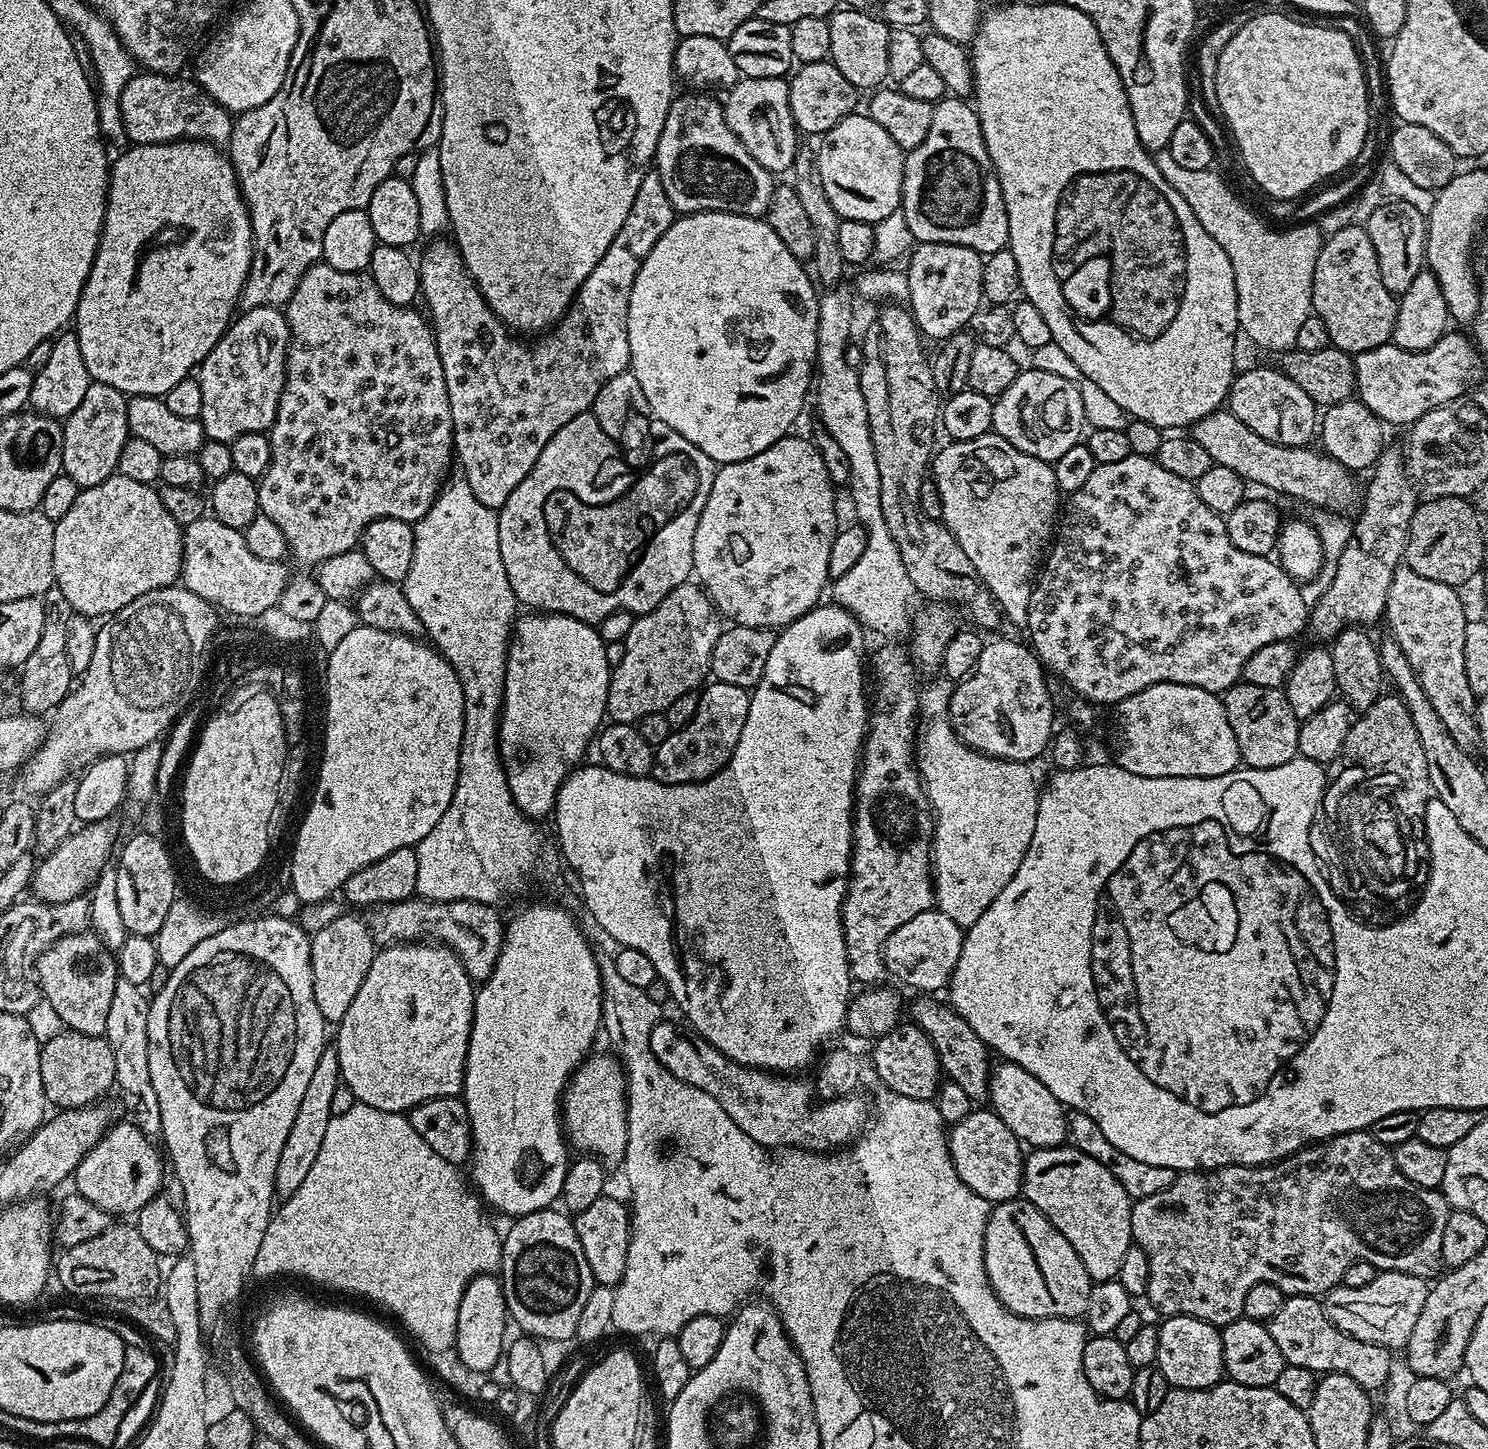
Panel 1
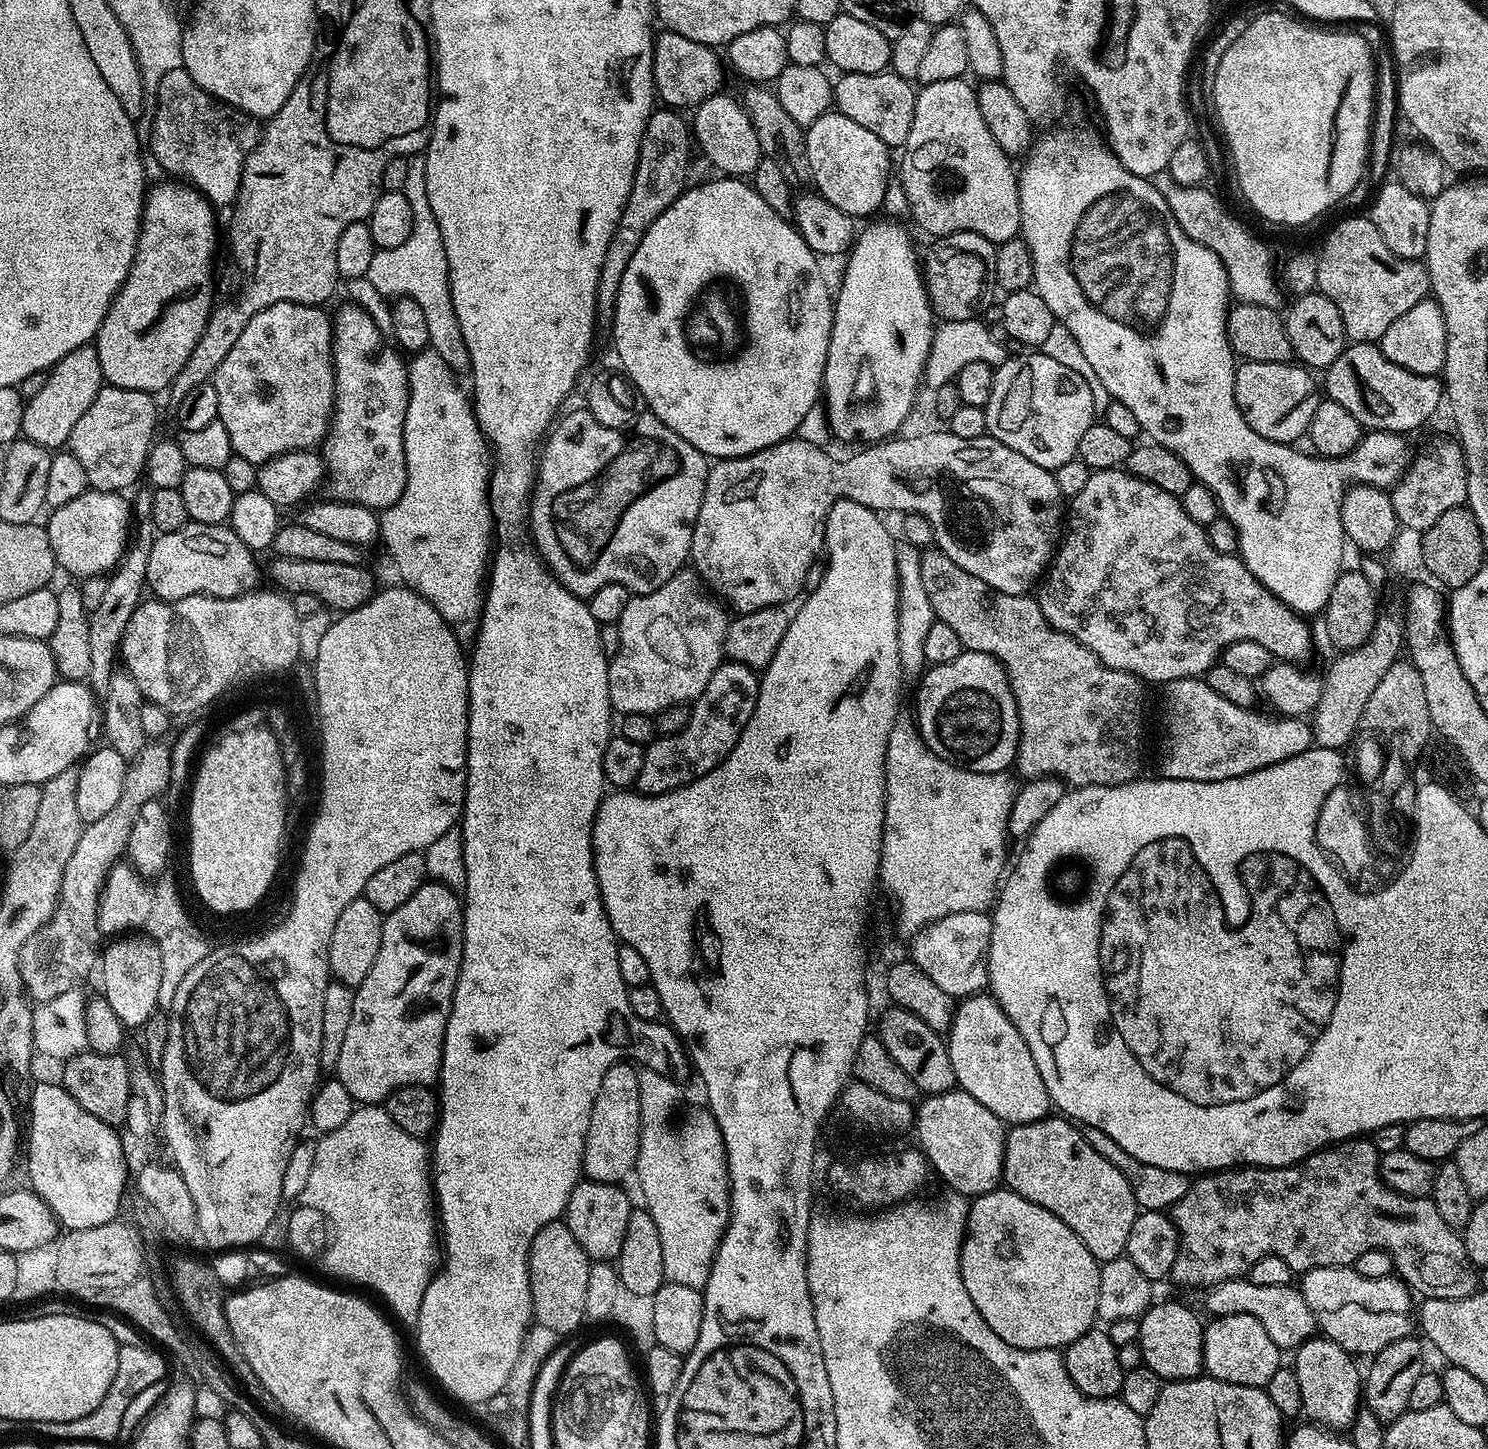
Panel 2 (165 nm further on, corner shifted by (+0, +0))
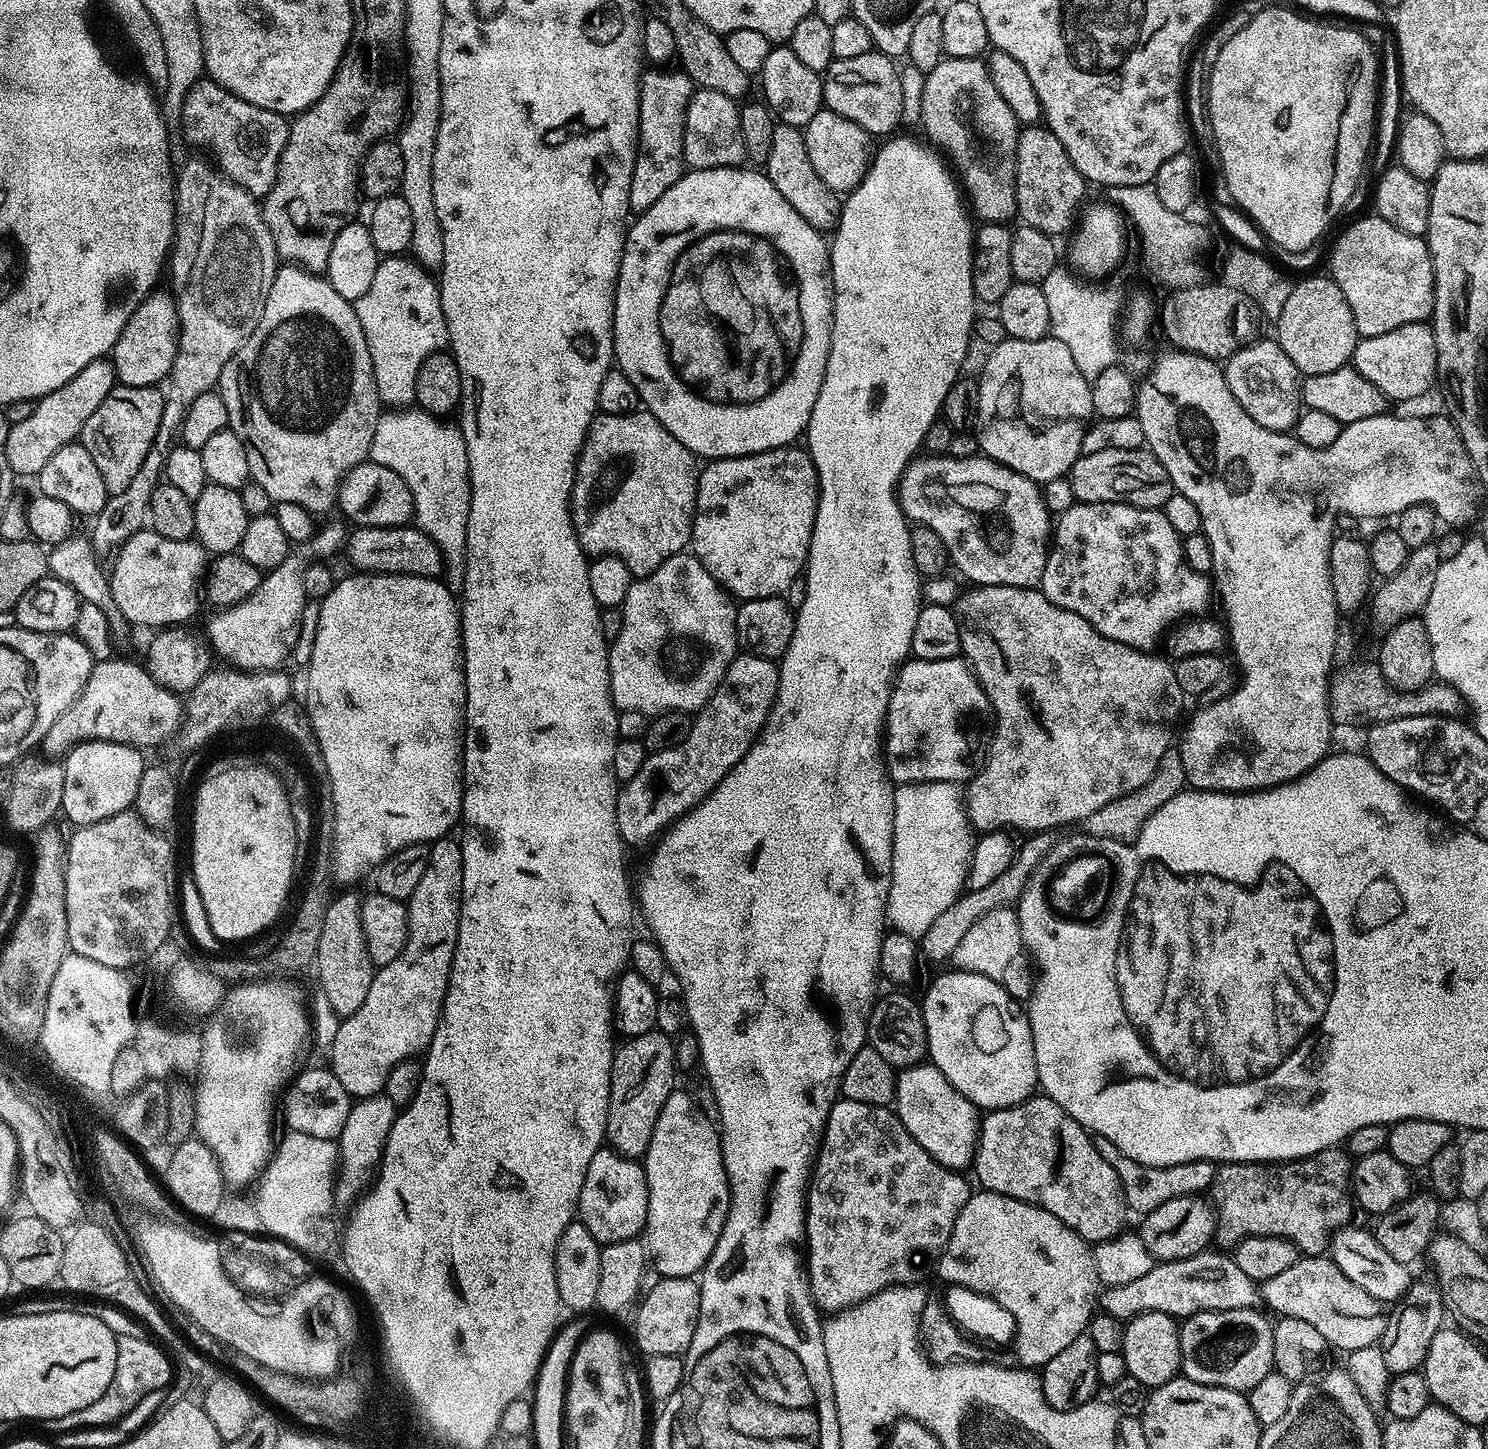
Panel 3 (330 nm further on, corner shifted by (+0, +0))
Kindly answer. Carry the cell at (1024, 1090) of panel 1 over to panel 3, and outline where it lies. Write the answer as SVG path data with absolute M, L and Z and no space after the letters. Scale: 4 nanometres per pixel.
M951 970L936 976L924 992L922 1007L928 1039L927 1059L954 1087L980 1110L1013 1108L1028 1100L1037 1091L1040 1079L1034 1058L1034 1038L1028 1025L1025 1009L1011 996L1005 985L994 982L982 974Z

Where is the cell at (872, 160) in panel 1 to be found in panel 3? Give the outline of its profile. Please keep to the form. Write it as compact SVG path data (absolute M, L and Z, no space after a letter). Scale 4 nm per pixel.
M826 107L814 114L814 118L810 118L810 122L804 125L802 131L806 154L810 154L810 163L813 164L818 178L822 178L822 182L826 182L832 192L853 192L868 173L874 155L874 144L868 132L862 130L858 122L850 122L850 118L842 118L842 114L834 114Z

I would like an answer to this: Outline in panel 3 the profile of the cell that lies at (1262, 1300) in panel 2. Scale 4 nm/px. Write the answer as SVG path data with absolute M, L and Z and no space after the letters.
M1205 1250L1197 1256L1181 1260L1153 1263L1152 1268L1142 1274L1142 1278L1126 1282L1126 1286L1105 1287L1098 1300L1099 1307L1125 1322L1143 1312L1161 1312L1167 1316L1187 1318L1195 1312L1256 1308L1257 1281L1246 1278L1246 1273L1232 1261L1231 1255L1220 1250L1212 1251Z

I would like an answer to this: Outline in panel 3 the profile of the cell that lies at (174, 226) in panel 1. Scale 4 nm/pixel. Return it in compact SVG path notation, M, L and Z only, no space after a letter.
M153 290L130 314L130 322L122 330L118 342L110 353L116 367L116 379L125 388L146 388L159 385L171 373L176 357L176 338L180 319L176 317L175 299L167 291Z

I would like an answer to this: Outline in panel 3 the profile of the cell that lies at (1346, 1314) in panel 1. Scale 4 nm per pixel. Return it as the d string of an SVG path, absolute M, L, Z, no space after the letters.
M1327 1255L1304 1256L1283 1274L1263 1281L1262 1300L1268 1303L1267 1311L1276 1312L1277 1317L1289 1316L1310 1322L1310 1326L1322 1334L1325 1345L1332 1347L1333 1344L1344 1354L1379 1345L1380 1336L1388 1325L1385 1305L1366 1294L1362 1286L1354 1286Z

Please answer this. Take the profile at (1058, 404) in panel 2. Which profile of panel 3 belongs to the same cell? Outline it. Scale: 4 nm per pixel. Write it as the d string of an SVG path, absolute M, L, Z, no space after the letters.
M1051 334L1040 340L1001 339L1001 344L988 356L984 369L978 373L980 418L978 439L980 452L996 463L1024 475L1043 486L1050 478L1067 476L1082 454L1082 438L1093 419L1092 386L1082 376L1065 343Z

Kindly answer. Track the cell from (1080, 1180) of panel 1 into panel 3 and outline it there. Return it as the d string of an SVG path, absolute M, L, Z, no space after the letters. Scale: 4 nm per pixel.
M1034 1094L1013 1108L989 1111L980 1121L975 1168L981 1189L1050 1210L1089 1245L1125 1231L1126 1205L1114 1166L1098 1154L1088 1129L1049 1096Z

